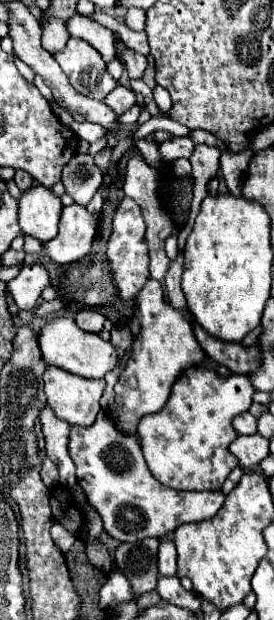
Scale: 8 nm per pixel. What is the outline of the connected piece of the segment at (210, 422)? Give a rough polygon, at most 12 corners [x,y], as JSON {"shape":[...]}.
{"shape":[[182,372],[138,424],[152,476],[220,490],[240,464],[232,418],[250,408],[242,374]]}

